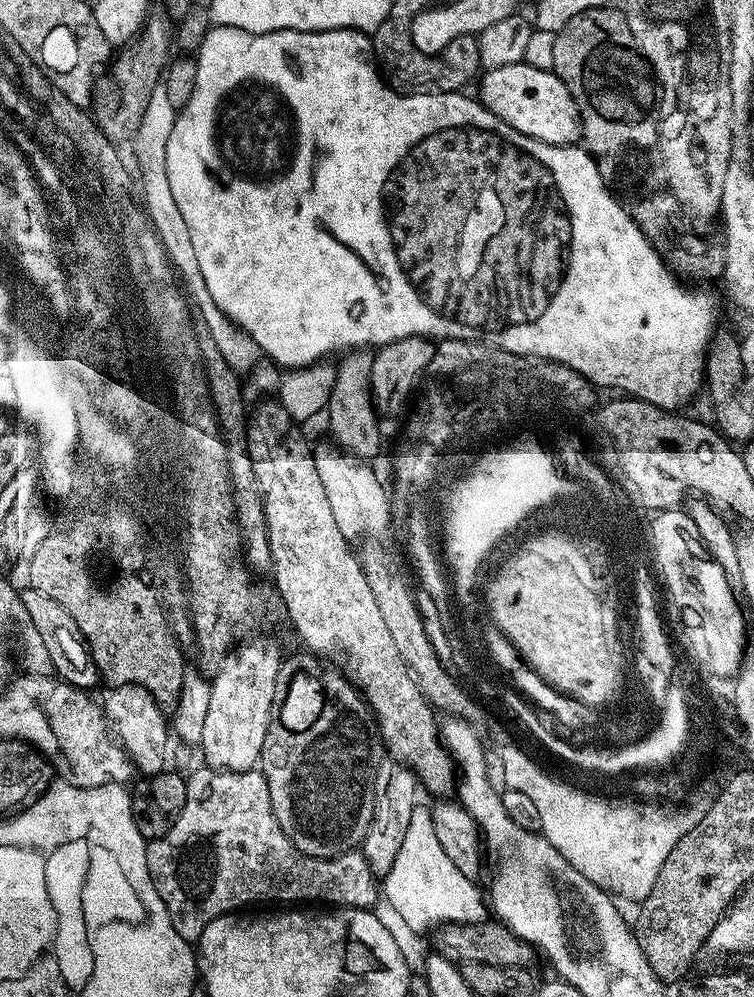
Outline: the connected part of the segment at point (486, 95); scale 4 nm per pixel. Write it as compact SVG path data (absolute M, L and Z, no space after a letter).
M521 62L510 66L487 69L479 77L479 84L480 93L478 93L478 99L480 103L489 108L499 120L506 122L514 130L518 130L538 142L546 142L547 144L572 146L581 139L580 112L576 108L576 103L570 94L570 90L556 77L555 72L546 68L535 68Z

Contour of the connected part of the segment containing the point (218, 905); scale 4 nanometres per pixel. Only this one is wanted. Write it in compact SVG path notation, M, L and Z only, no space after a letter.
M200 766L200 769L192 777L189 775L186 780L186 802L182 806L178 818L170 826L170 830L165 836L148 844L148 873L154 882L156 893L162 898L164 908L170 914L170 922L174 926L174 930L178 930L180 937L189 942L199 941L202 930L206 930L206 926L214 918L239 913L241 911L239 908L244 908L247 904L300 906L303 905L300 904L303 900L321 900L324 903L321 905L324 906L371 909L376 896L378 900L378 878L370 870L363 851L347 852L344 856L336 856L333 860L315 860L306 854L302 854L290 842L290 838L286 838L286 834L282 834L282 826L278 826L278 818L274 818L274 810L270 806L270 790L266 786L266 778L264 773L259 770L226 772L207 766Z

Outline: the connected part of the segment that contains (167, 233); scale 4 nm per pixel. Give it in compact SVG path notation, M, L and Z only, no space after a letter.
M153 94L148 97L148 105L146 106L146 110L142 114L142 122L138 126L138 130L136 131L136 135L134 137L134 145L136 144L136 168L137 168L137 169L135 168L135 171L138 173L138 188L139 191L140 188L142 191L144 191L144 200L142 196L142 207L144 211L148 213L148 221L150 221L150 223L152 223L152 225L154 226L154 230L158 234L158 238L160 239L160 241L162 242L162 246L166 250L168 259L171 260L173 269L177 277L179 277L179 279L182 281L183 287L186 289L187 295L190 297L191 303L194 305L195 311L198 313L198 316L199 316L198 311L200 311L200 316L202 319L204 319L204 326L208 330L208 336L210 339L212 339L213 346L216 347L213 349L215 349L215 351L220 355L220 357L222 357L225 360L226 363L236 364L236 372L237 372L238 369L240 368L248 368L248 364L259 364L260 361L262 360L262 353L257 344L255 344L253 340L249 340L247 335L245 335L245 333L241 331L241 329L237 328L235 323L233 323L233 321L229 320L228 315L225 314L224 311L220 309L220 307L218 307L218 305L216 305L216 303L214 302L214 298L210 298L210 290L206 290L206 278L202 278L202 270L198 266L198 254L194 254L194 242L190 238L190 230L186 227L186 218L182 218L182 210L178 210L178 202L174 202L174 194L170 194L170 181L168 179L168 175L166 175L166 142L169 141L170 139L170 130L172 129L172 127L174 126L174 122L176 121L177 111L178 110L169 103L168 97L164 96L163 94Z

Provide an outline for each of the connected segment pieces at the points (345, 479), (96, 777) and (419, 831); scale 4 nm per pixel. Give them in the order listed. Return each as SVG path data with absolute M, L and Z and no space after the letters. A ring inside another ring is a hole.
M320 449L315 453L315 466L318 478L321 479L329 501L330 510L333 511L334 522L338 530L348 541L354 542L356 538L376 538L384 530L389 529L390 523L390 494L382 486L377 474L367 463L357 462L332 450ZM356 463L356 464L355 464Z
M64 683L64 696L76 696L76 700L68 700L68 704L57 702L47 704L44 700L39 703L40 716L44 716L44 728L56 736L56 744L64 744L60 748L60 756L76 768L67 783L79 788L97 788L107 784L124 784L134 776L134 765L124 753L115 736L110 731L110 725L104 719L101 705L91 700L87 691L74 688Z
M418 806L410 818L410 826L402 838L402 846L394 858L394 866L382 880L382 896L388 899L388 904L400 915L400 920L412 932L428 932L445 924L482 924L489 919L490 909L482 892L472 885L473 877L469 873L458 870L442 846L438 846L438 838L434 834L432 817L424 808Z

